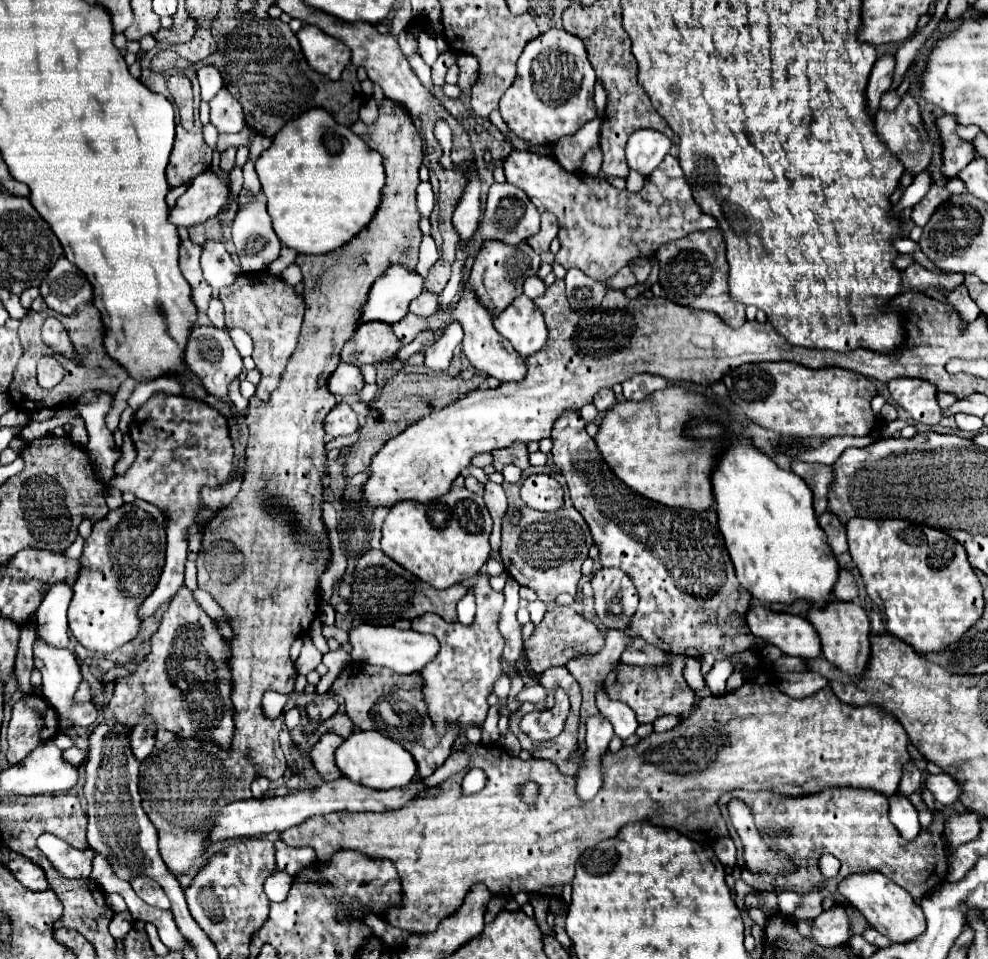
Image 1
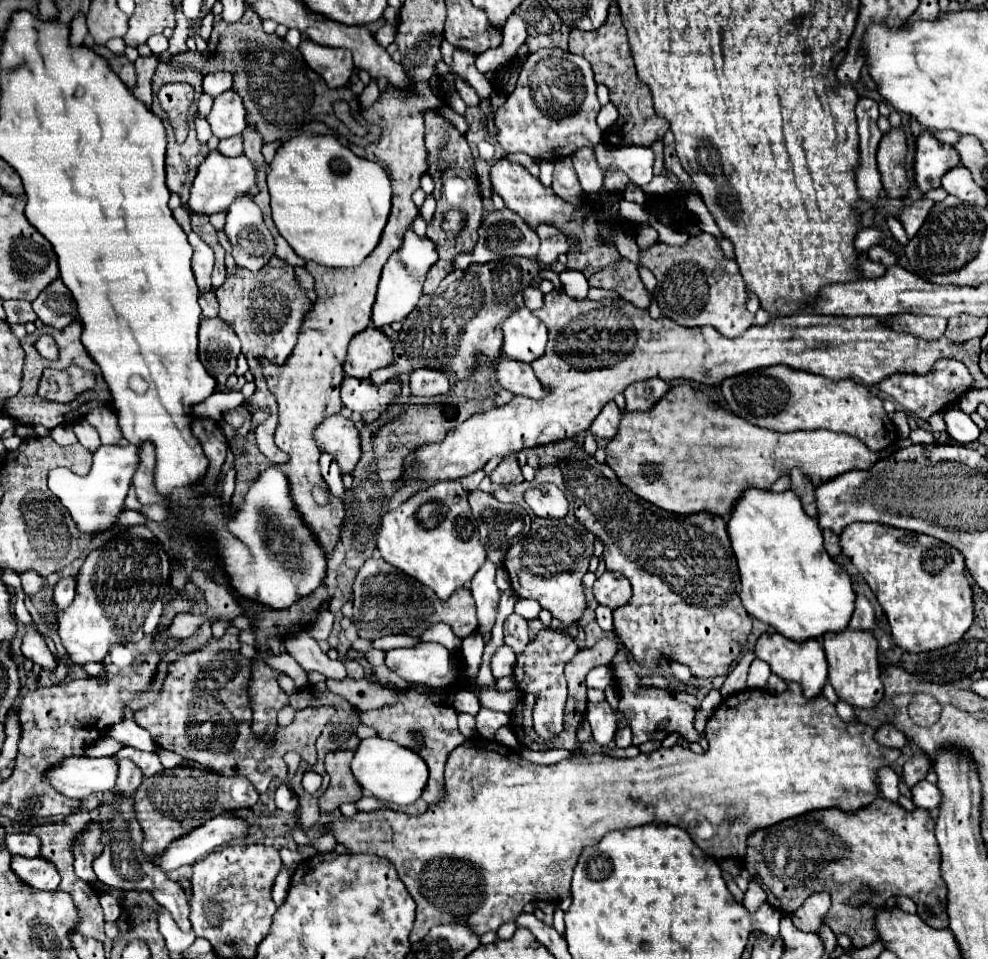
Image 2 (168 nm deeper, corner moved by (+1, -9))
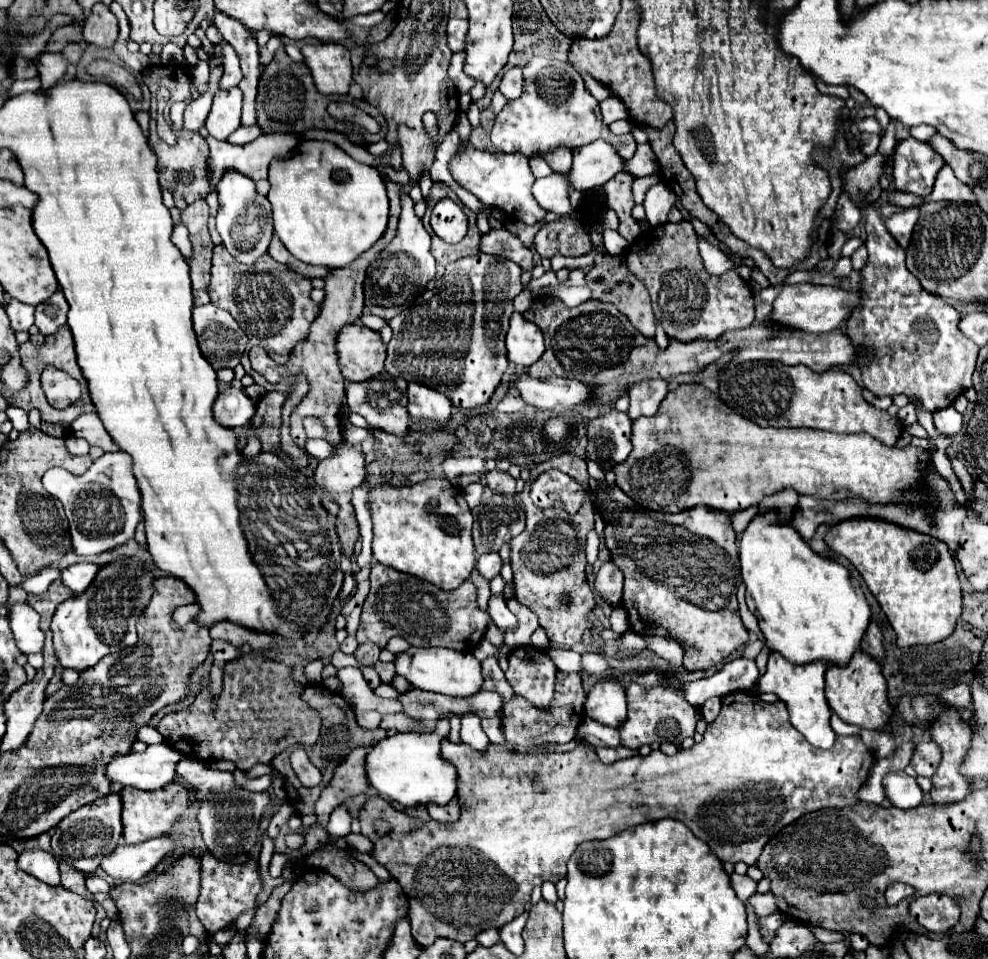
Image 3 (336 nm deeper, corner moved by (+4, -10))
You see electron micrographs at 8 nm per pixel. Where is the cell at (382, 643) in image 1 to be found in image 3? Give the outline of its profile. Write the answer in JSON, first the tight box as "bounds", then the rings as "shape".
{"bounds":[395,648,483,696],"shape":[[[409,648],[395,654],[395,672],[407,678],[415,688],[439,692],[447,696],[473,696],[483,684],[481,664],[471,652],[459,652],[451,648]]]}

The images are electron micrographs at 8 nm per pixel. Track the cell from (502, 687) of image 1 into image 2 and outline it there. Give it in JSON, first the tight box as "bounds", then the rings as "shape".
{"bounds":[490,645,516,679],"shape":[[[500,645],[500,647],[496,649],[496,653],[492,655],[492,659],[490,659],[490,669],[492,669],[494,679],[512,675],[514,663],[516,663],[516,653],[512,651],[512,647]]]}

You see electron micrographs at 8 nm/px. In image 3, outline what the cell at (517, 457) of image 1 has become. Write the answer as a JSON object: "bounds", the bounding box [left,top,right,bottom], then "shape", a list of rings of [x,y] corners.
{"bounds":[485,470,515,494],"shape":[[[489,470],[485,474],[487,486],[493,492],[505,492],[505,494],[515,494],[515,478],[509,472],[501,472],[501,470]]]}

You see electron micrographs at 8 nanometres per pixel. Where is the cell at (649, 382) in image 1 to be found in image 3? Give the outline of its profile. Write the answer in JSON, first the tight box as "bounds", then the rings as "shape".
{"bounds":[629,380,667,420],"shape":[[[643,380],[631,386],[629,396],[631,396],[631,406],[629,406],[629,416],[631,420],[637,420],[641,416],[653,416],[661,404],[661,400],[667,394],[667,382],[665,380]]]}

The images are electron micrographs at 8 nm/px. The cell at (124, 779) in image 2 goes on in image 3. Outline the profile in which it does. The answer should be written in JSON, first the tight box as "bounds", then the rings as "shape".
{"bounds":[53,792,123,876],"shape":[[[111,792],[87,806],[79,808],[71,816],[67,816],[55,830],[55,840],[57,840],[57,842],[53,840],[55,856],[59,856],[63,860],[73,856],[73,860],[77,862],[77,870],[81,870],[85,876],[95,874],[103,856],[109,856],[121,840],[121,832],[123,832],[121,810],[123,810],[121,796],[117,792]]]}

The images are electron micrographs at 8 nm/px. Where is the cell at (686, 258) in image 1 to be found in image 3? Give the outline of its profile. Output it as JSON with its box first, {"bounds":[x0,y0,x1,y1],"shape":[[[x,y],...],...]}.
{"bounds":[627,220,755,342],"shape":[[[687,220],[679,224],[667,222],[643,232],[639,240],[629,246],[627,264],[649,290],[653,314],[665,328],[667,336],[679,342],[691,342],[697,338],[715,340],[729,330],[747,328],[755,320],[753,292],[741,282],[735,270],[727,270],[723,276],[711,276],[705,272],[697,250],[695,230]]]}

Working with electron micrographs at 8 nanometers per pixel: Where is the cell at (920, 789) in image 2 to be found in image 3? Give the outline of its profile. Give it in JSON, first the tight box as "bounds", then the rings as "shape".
{"bounds":[883,770,923,810],"shape":[[[903,770],[887,774],[883,784],[887,790],[887,798],[895,808],[909,810],[909,808],[917,808],[923,802],[923,792],[919,784],[915,782],[915,778],[907,776]]]}

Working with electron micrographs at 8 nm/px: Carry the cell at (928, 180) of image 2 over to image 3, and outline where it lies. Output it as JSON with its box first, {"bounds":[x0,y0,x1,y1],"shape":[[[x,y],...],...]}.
{"bounds":[893,138,945,198],"shape":[[[915,138],[901,140],[895,148],[893,160],[893,186],[901,192],[911,192],[927,198],[933,190],[937,172],[945,160],[927,142]]]}

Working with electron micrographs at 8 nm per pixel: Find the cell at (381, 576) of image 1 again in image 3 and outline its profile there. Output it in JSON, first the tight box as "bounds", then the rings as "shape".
{"bounds":[357,562,489,652],"shape":[[[377,562],[371,568],[369,582],[371,590],[363,604],[357,642],[371,640],[385,648],[391,636],[401,636],[411,646],[443,646],[471,652],[483,640],[489,616],[479,610],[477,588],[471,580],[465,580],[457,590],[445,592],[425,580]]]}

